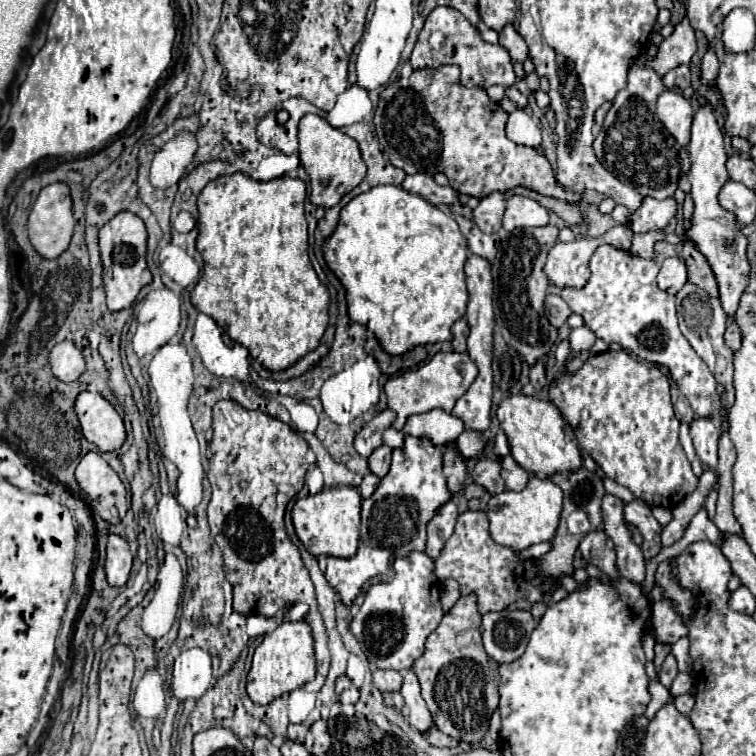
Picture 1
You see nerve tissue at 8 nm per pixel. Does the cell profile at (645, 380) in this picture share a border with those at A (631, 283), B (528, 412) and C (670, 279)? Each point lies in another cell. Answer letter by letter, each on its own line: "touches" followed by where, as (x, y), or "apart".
A: touches (635, 356)
B: touches (565, 422)
C: apart

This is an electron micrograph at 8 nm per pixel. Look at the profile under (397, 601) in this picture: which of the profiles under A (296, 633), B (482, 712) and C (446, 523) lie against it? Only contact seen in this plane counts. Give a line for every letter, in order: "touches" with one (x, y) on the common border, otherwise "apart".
A: apart
B: touches (426, 641)
C: touches (428, 555)

